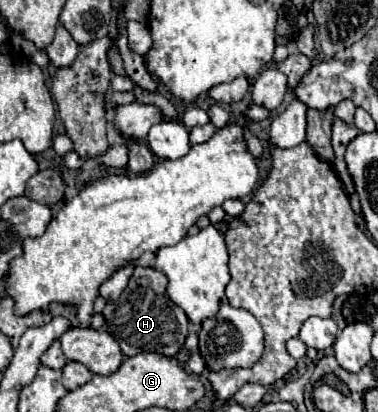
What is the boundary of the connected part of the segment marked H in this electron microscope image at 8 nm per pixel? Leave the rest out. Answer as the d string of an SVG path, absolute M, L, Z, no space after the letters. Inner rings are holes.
M135 266L135 272L119 296L117 302L109 302L103 308L107 332L119 342L125 356L135 356L141 352L159 352L165 356L175 356L185 338L189 320L185 312L167 296L167 276L155 268Z

